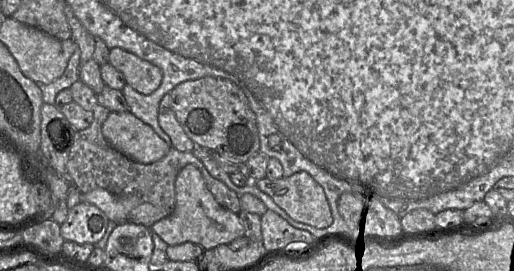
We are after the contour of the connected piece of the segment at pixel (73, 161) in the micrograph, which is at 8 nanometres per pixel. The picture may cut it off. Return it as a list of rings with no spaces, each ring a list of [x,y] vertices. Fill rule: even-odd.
[[[97,104],[93,109],[93,121],[90,126],[75,132],[67,160],[67,176],[81,193],[102,188],[115,195],[136,195],[139,204],[130,212],[128,221],[150,228],[155,222],[173,212],[176,203],[176,177],[182,168],[193,164],[201,171],[207,188],[221,206],[236,214],[242,211],[240,197],[223,182],[213,178],[193,152],[181,152],[170,147],[167,155],[161,160],[142,164],[115,150],[102,133],[103,123],[109,114],[110,111],[106,107]]]

